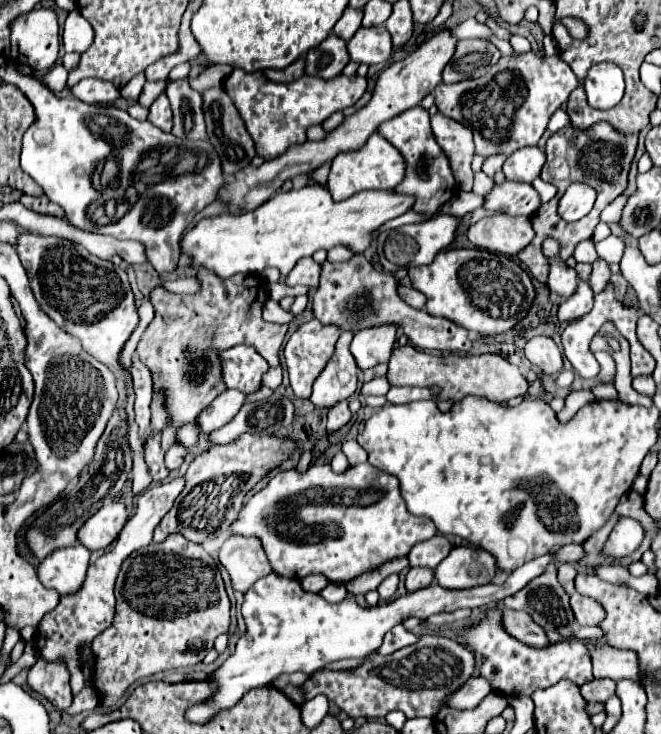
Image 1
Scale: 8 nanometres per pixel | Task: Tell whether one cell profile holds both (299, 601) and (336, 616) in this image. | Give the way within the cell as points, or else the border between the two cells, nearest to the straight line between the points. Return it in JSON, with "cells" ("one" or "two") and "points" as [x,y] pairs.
{"cells":"one","points":[[317,611]]}

